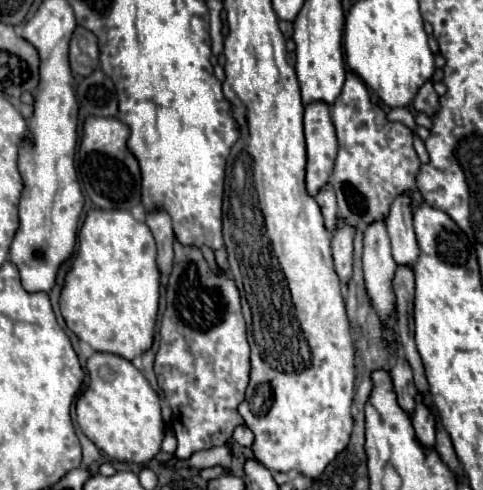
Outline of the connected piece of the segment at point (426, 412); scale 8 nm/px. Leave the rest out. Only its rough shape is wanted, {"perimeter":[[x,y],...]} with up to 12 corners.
{"perimeter":[[417,396],[411,422],[423,446],[435,446],[435,418]]}

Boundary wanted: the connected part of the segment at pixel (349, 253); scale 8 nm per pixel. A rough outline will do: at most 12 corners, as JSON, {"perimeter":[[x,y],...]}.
{"perimeter":[[353,228],[331,236],[333,266],[343,286],[353,274]]}

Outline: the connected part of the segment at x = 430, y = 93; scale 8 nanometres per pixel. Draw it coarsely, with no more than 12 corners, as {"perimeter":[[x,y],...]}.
{"perimeter":[[431,82],[419,90],[413,108],[435,116],[439,96]]}

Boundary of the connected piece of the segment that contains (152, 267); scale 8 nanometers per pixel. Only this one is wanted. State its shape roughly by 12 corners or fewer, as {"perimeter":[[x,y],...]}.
{"perimeter":[[87,212],[59,300],[127,360],[151,348],[157,250],[131,212]]}

